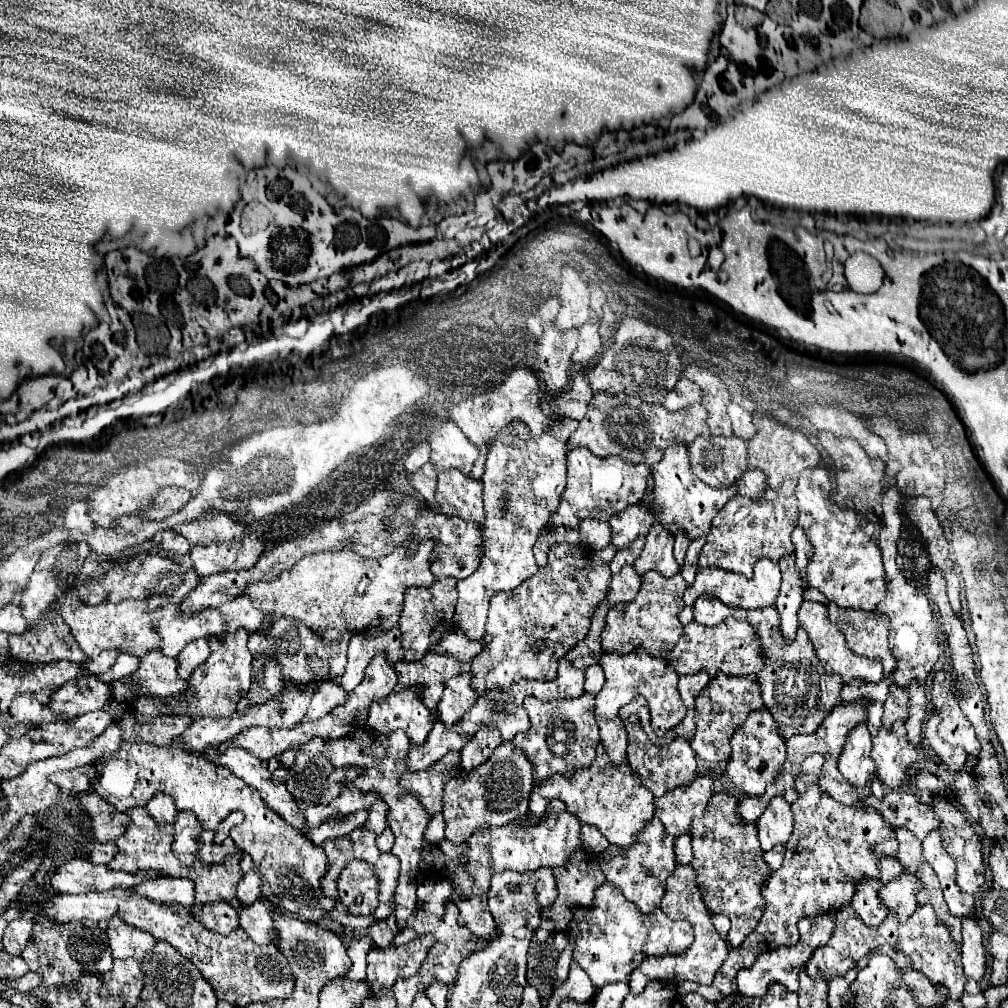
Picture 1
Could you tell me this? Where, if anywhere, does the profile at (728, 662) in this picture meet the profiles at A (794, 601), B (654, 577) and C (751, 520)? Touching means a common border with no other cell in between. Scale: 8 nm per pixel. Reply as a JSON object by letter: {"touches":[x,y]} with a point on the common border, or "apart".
{"A":"apart","B":{"touches":[674,646]},"C":"apart"}

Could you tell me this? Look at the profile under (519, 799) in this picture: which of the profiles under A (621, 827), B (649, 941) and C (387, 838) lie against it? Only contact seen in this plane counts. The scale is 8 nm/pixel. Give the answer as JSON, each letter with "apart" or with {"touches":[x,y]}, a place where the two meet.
{"A":{"touches":[529,799]},"B":"apart","C":"apart"}

